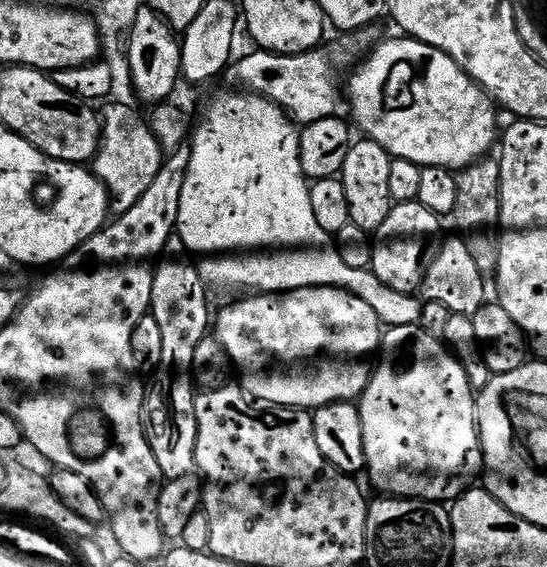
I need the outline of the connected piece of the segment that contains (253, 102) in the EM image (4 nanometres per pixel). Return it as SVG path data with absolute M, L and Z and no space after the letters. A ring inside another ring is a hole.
M230 93L234 95L222 95L210 107L210 112L206 115L206 120L202 123L202 128L193 132L189 140L190 160L188 161L188 173L184 177L184 193L180 193L180 209L178 210L178 225L176 235L182 239L185 250L191 256L210 255L203 263L197 264L202 280L211 288L214 287L243 287L246 293L289 293L308 289L309 287L337 287L339 291L347 291L360 301L364 301L371 309L376 312L376 317L387 328L399 327L400 325L417 325L420 321L423 300L417 294L405 295L396 293L396 289L388 289L380 277L376 277L374 272L369 269L351 269L340 257L338 247L332 242L332 236L316 221L312 214L312 197L310 196L310 183L300 165L300 131L295 124L287 119L286 115L274 103L249 93Z

